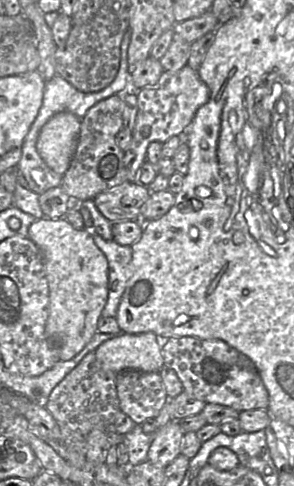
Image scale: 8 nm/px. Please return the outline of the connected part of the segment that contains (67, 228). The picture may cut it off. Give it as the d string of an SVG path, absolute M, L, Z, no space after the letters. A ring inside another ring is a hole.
M65 218L36 219L28 237L40 249L49 290L46 334L60 346L60 361L79 354L98 332L98 321L108 299L108 261L96 246L90 230L77 230Z

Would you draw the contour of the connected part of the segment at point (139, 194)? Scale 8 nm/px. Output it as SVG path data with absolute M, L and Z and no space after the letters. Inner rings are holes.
M124 182L98 194L93 200L102 215L111 223L139 221L141 207L151 192L138 182Z

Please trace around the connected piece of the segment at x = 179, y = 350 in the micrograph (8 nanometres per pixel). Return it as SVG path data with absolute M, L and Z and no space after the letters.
M183 336L162 341L164 367L174 370L184 390L205 403L216 403L239 412L267 409L268 390L254 363L223 340Z

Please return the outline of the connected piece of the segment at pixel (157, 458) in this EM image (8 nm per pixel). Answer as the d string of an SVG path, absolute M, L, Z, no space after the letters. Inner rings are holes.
M172 420L156 431L152 436L147 461L165 469L181 454L184 435L178 420Z

